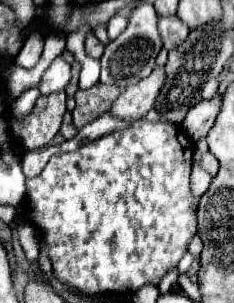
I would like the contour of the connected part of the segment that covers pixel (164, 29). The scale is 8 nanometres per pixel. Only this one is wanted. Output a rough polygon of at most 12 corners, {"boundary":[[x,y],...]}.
{"boundary":[[177,16],[159,18],[165,50],[179,48],[189,36]]}

